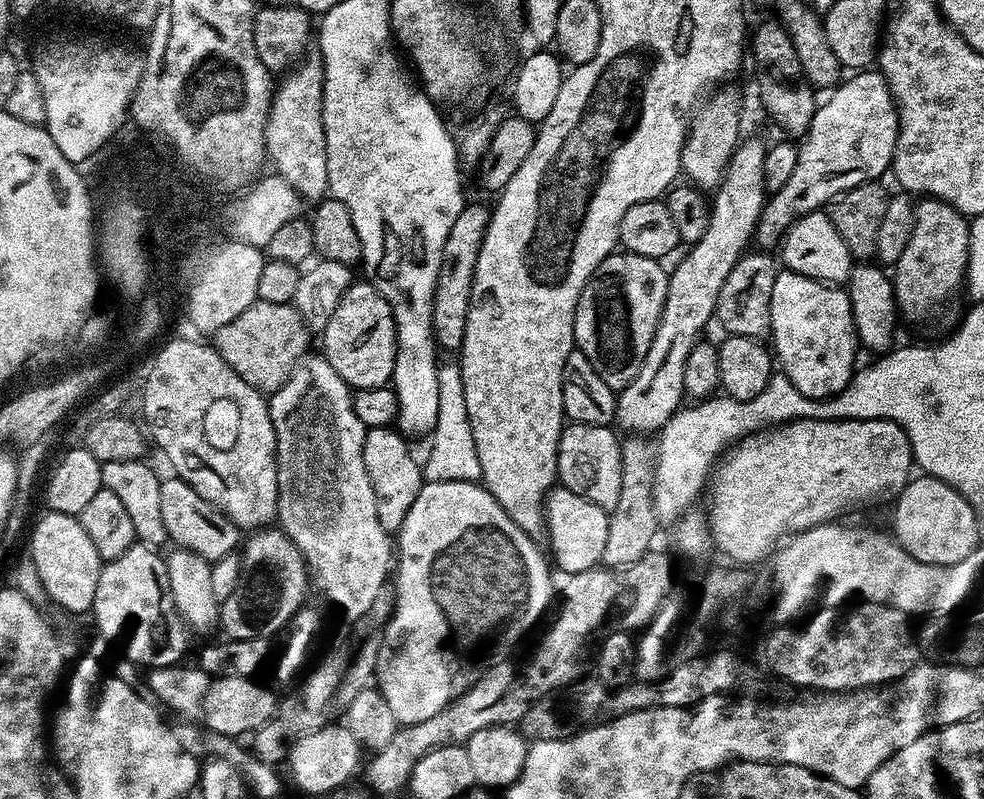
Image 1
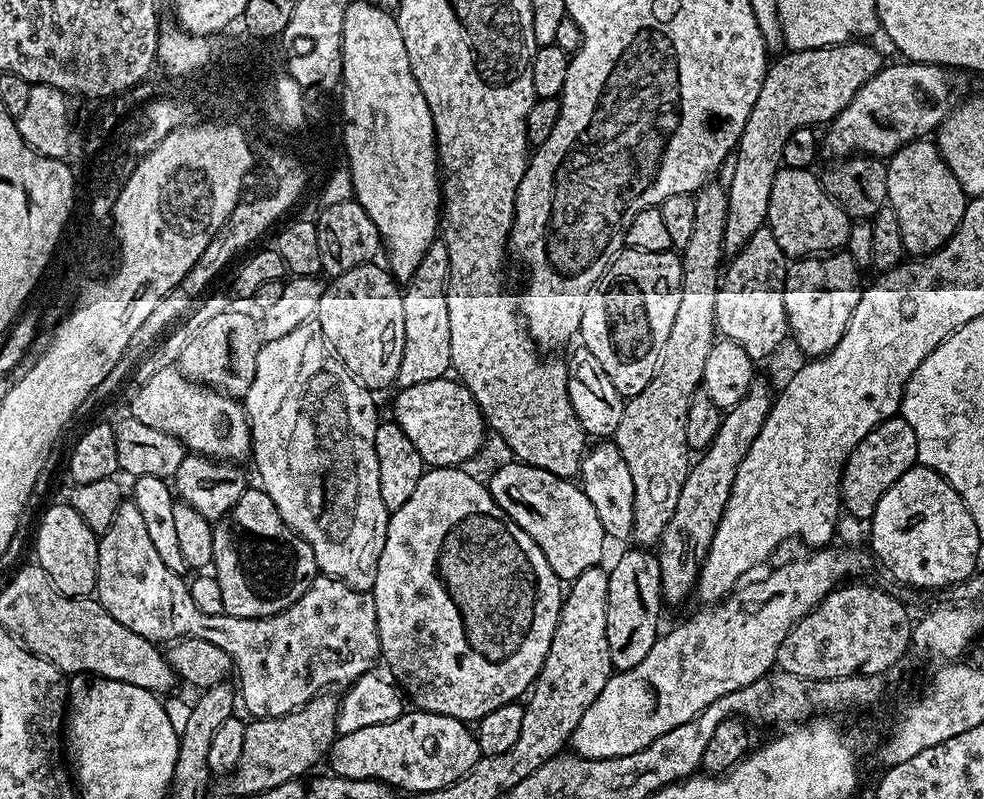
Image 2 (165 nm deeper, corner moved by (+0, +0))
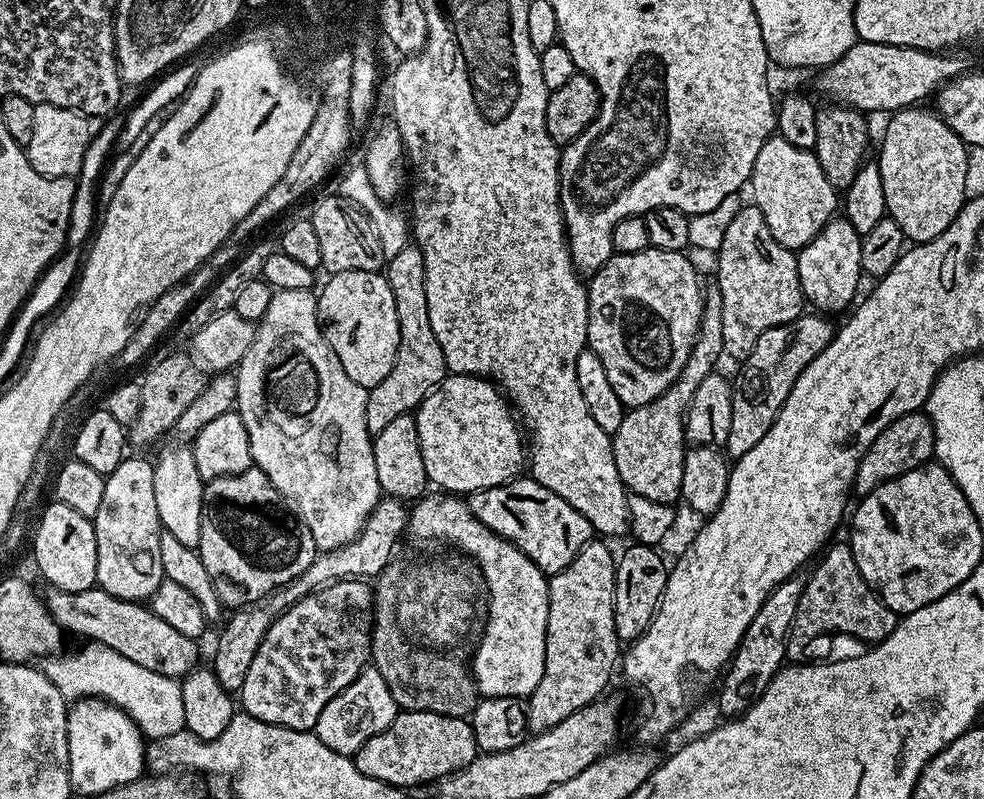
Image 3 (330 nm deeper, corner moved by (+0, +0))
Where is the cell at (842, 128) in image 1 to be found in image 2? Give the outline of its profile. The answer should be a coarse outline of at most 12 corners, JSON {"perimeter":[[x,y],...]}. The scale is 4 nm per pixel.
{"perimeter":[[885,63],[827,125],[832,158],[887,158],[961,103],[938,64]]}

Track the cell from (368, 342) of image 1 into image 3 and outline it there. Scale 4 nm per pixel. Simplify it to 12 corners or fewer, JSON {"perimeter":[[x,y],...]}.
{"perimeter":[[333,272],[316,313],[342,370],[378,386],[394,366],[387,275]]}

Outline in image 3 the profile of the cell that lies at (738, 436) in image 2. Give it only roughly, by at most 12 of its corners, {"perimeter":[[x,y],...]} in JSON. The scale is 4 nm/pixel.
{"perimeter":[[801,314],[754,342],[732,384],[738,458],[774,426],[798,374],[832,341]]}

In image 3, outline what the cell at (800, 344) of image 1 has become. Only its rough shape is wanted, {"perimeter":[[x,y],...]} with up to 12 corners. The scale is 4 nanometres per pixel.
{"perimeter":[[833,218],[796,258],[805,301],[840,312],[862,281],[860,238]]}

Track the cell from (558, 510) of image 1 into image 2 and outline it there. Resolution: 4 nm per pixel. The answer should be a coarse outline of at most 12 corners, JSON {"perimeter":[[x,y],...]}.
{"perimeter":[[511,463],[488,493],[556,577],[597,567],[606,537],[584,489]]}

